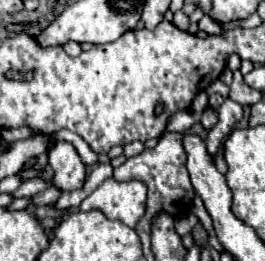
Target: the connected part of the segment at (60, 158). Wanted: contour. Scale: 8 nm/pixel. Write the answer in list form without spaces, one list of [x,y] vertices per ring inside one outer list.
[[[54,142],[48,148],[48,164],[54,170],[54,186],[60,190],[82,188],[86,179],[86,166],[70,142]]]

